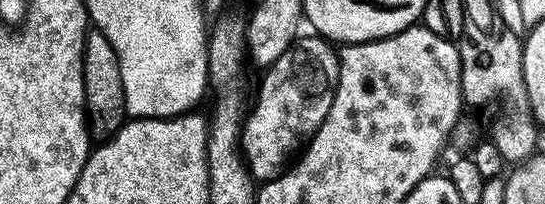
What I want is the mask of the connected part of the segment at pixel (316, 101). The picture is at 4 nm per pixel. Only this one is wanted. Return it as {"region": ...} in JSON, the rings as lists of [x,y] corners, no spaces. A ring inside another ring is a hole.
{"region":[[[315,33],[306,35],[297,38],[290,49],[286,49],[286,53],[265,70],[268,72],[260,83],[256,104],[253,107],[251,104],[247,112],[241,146],[253,180],[267,181],[283,174],[297,152],[319,129],[334,101],[340,76],[337,48]]]}

